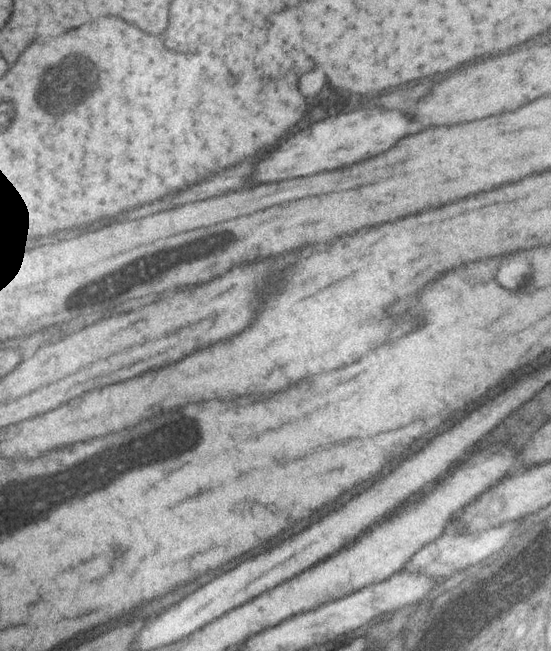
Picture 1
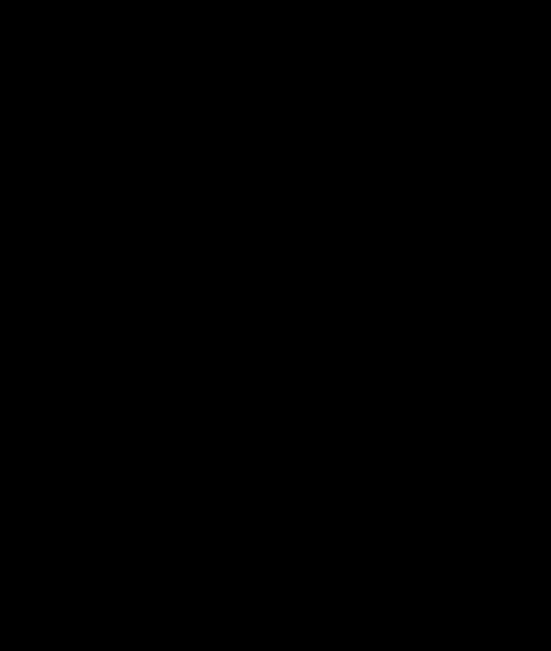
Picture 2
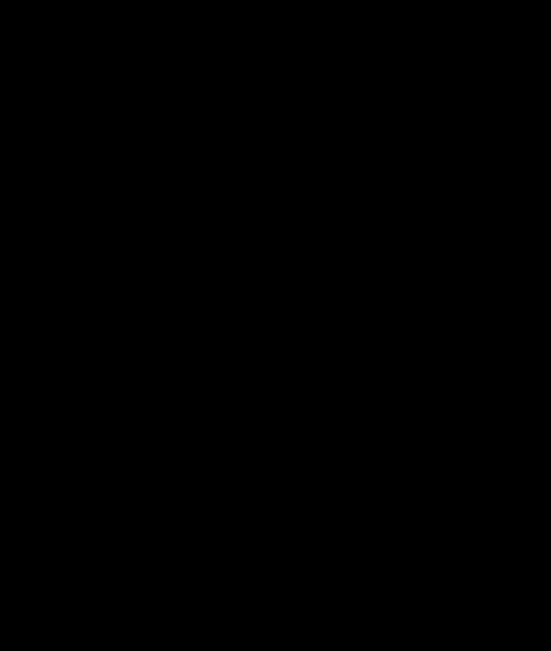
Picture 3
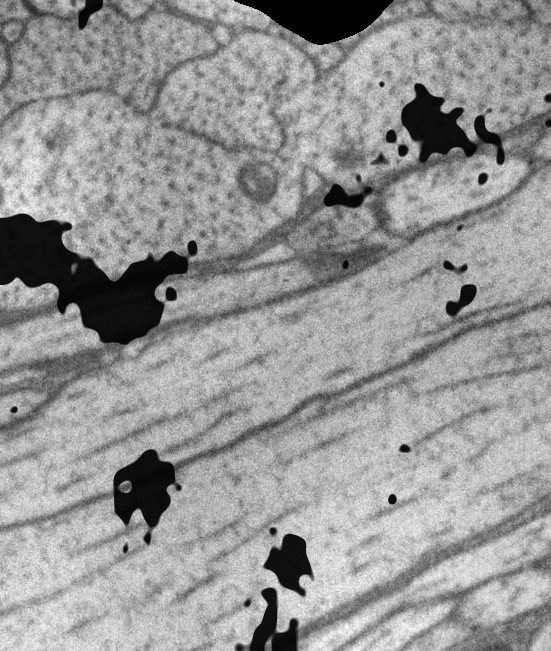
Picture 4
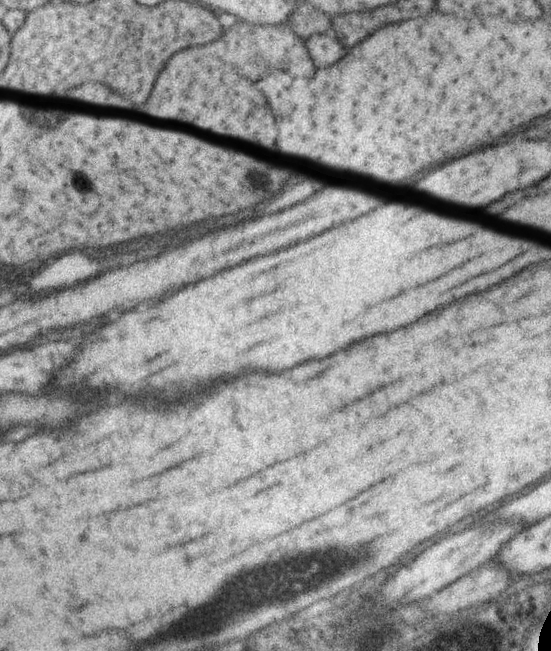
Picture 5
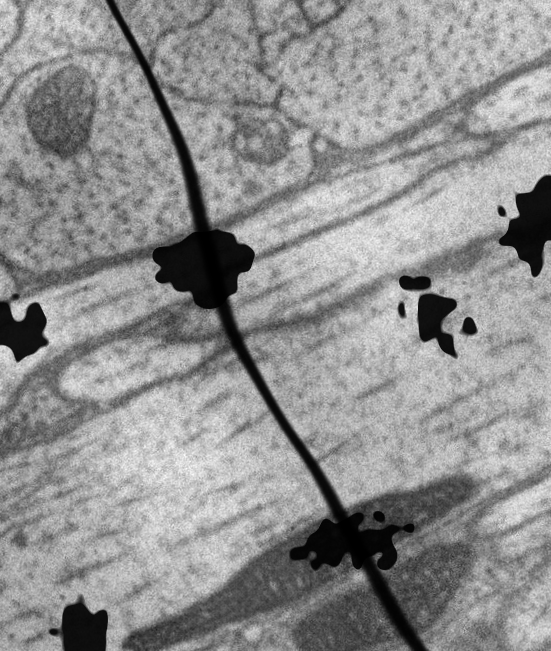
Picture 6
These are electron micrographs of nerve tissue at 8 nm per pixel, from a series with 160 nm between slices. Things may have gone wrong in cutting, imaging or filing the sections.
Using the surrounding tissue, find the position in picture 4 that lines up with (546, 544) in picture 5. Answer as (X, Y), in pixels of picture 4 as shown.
(545, 577)

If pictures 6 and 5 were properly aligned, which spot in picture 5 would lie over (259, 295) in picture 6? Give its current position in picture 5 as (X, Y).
(258, 296)

